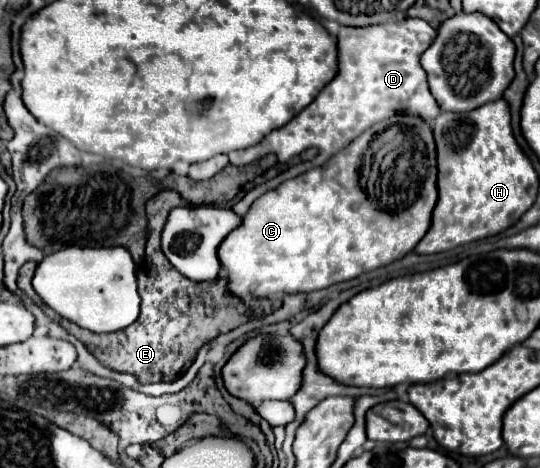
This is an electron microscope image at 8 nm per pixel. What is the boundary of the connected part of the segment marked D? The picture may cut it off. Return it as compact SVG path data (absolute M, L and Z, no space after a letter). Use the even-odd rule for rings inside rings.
M419 18L377 24L375 28L341 28L337 34L339 72L335 74L335 80L331 80L317 94L317 98L283 128L269 132L255 146L231 152L229 162L249 164L273 152L277 154L279 164L285 164L309 146L317 146L319 158L325 162L349 146L367 128L381 120L393 118L395 114L421 116L421 120L433 122L441 110L429 92L419 58L431 46L435 36L437 32Z

